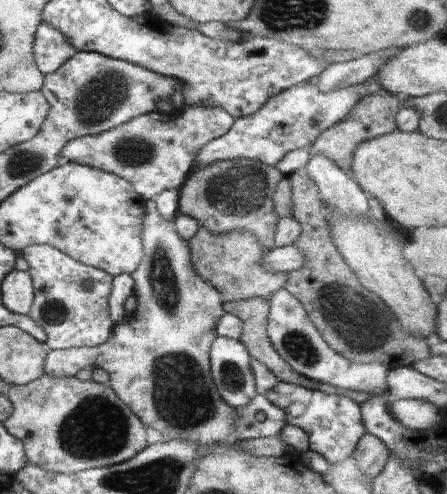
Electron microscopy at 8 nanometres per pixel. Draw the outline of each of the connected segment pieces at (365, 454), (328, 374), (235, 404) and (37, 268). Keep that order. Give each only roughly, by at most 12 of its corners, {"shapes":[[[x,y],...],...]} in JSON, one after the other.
{"shapes":[[[370,433],[353,455],[360,472],[380,476],[391,457],[388,446]],[[286,289],[269,298],[267,332],[296,374],[330,390],[388,391],[387,360],[336,354]],[[240,340],[210,346],[214,384],[233,409],[257,395]],[[45,244],[20,254],[51,349],[114,327],[111,274]]]}

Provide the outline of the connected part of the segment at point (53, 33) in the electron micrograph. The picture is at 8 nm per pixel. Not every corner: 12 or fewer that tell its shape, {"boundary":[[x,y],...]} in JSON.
{"boundary":[[41,22],[33,53],[42,74],[76,54],[68,38]]}

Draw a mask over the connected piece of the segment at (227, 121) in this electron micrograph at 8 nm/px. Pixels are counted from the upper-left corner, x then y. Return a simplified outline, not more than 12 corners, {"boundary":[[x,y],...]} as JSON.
{"boundary":[[222,108],[149,112],[74,138],[67,162],[124,178],[155,201],[226,134]]}

